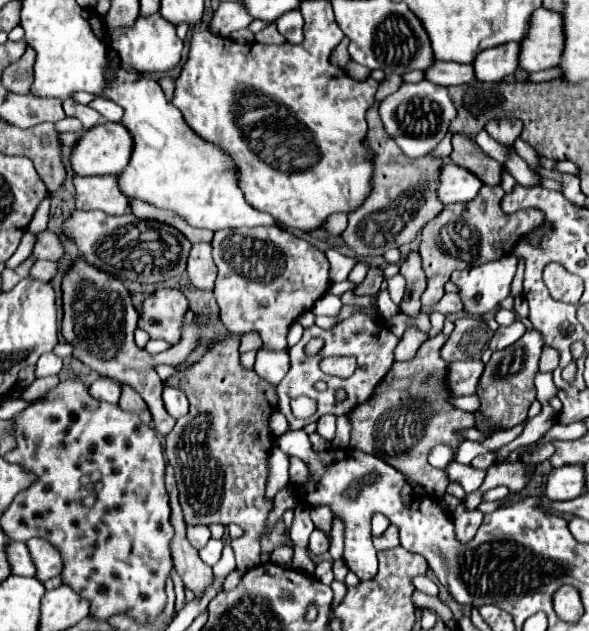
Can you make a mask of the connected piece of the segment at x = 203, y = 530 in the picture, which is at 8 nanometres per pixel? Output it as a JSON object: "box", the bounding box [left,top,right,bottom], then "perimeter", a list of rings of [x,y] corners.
{"box":[187,526,211,550],"perimeter":[[[189,526],[187,528],[187,540],[197,548],[201,550],[207,542],[209,542],[211,534],[209,534],[209,528],[207,526]]]}

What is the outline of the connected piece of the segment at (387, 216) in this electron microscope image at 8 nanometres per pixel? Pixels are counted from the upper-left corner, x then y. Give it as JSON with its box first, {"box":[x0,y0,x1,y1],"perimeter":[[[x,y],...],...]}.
{"box":[343,102,445,260],"perimeter":[[[375,102],[367,110],[367,142],[375,154],[373,192],[359,210],[349,214],[349,226],[343,232],[343,240],[349,248],[353,248],[359,260],[381,256],[387,248],[401,248],[403,244],[413,242],[415,236],[423,230],[423,226],[443,210],[443,204],[437,198],[437,188],[439,170],[445,164],[445,160],[433,158],[429,154],[423,158],[407,158],[399,150],[395,140],[385,132],[377,110],[379,102]]]}

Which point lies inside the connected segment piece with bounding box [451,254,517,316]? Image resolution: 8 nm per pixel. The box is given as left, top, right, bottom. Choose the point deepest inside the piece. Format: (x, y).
(482, 288)

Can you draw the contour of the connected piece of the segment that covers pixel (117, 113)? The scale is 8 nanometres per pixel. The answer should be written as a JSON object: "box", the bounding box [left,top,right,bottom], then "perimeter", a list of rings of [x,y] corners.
{"box":[89,98,123,122],"perimeter":[[[95,98],[91,104],[89,104],[93,110],[97,110],[105,120],[109,122],[119,122],[121,116],[123,116],[123,108],[121,106],[115,106],[115,102],[111,100],[105,100],[105,98]]]}

